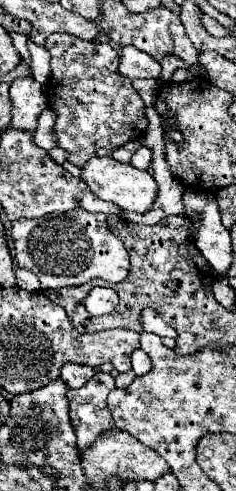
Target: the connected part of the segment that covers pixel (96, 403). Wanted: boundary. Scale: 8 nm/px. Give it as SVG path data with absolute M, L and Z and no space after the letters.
M98 371L84 387L68 389L70 421L80 449L88 449L88 445L94 443L106 429L114 429L114 421L106 405L106 397L112 389L114 377L102 371Z

